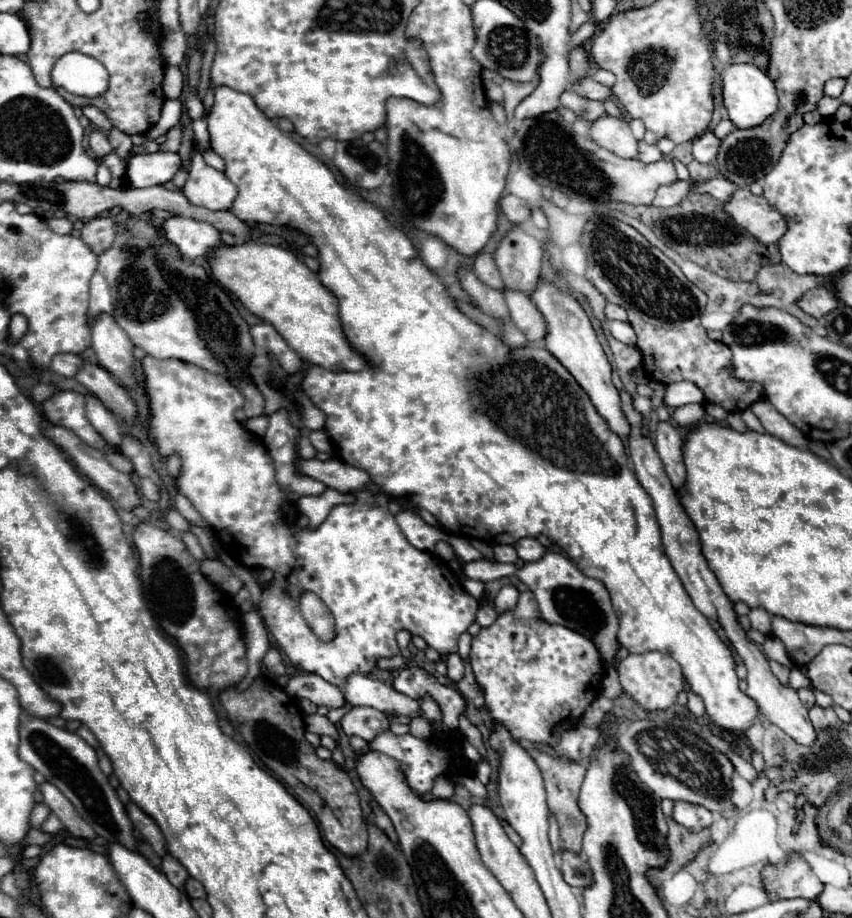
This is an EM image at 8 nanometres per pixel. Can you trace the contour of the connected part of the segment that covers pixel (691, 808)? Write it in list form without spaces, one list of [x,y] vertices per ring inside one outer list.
[[[681,801],[675,803],[675,813],[673,813],[673,819],[687,827],[689,831],[693,833],[699,833],[703,831],[705,827],[709,827],[713,823],[713,815],[707,811],[707,809],[701,809],[699,805],[685,805]]]

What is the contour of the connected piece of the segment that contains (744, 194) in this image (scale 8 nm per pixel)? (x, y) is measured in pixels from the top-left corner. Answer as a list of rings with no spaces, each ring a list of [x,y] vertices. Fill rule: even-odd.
[[[739,189],[729,203],[725,203],[725,211],[737,221],[737,225],[741,225],[745,231],[753,233],[761,243],[777,243],[785,233],[787,233],[787,219],[773,209],[765,197],[757,197],[753,195],[749,189]]]

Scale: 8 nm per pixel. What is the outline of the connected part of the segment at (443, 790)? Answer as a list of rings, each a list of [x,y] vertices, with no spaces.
[[[439,777],[431,793],[433,793],[435,797],[439,797],[439,799],[451,799],[453,793],[455,793],[455,785],[453,785],[453,781],[447,779],[447,777]]]

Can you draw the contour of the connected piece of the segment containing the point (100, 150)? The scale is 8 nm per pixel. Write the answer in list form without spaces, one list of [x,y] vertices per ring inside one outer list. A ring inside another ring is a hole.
[[[91,131],[91,135],[89,135],[89,145],[91,145],[93,153],[95,153],[99,159],[105,157],[105,155],[109,155],[109,153],[113,151],[107,135],[101,133],[101,131]]]

